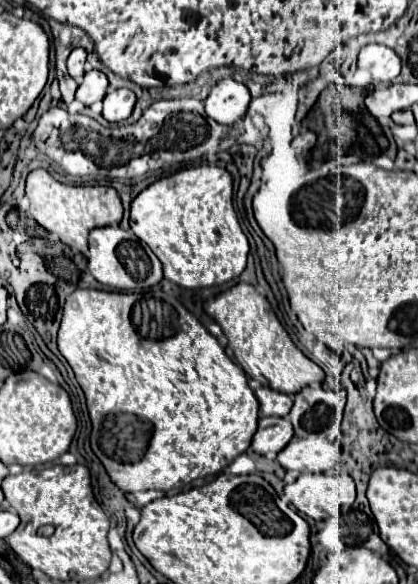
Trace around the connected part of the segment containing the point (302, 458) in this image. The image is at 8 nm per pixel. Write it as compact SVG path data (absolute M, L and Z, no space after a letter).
M292 437L278 453L278 463L286 471L324 473L338 467L340 453L338 441L326 441L326 437Z

